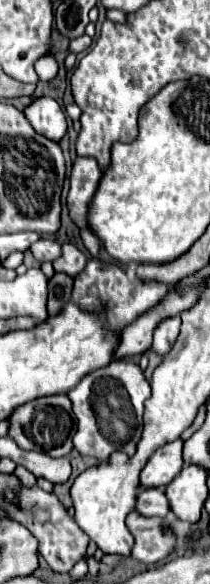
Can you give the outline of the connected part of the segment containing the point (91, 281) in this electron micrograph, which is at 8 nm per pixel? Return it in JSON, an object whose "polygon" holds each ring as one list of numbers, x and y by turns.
{"polygon":[[91,259,85,267,85,273,79,273,75,277,75,287,73,287,73,297,71,301,87,311,99,311,101,305,107,305,107,317,109,317,109,327,113,329,123,329,125,325,129,325,131,321,135,321,139,315,147,313,149,309,153,309,155,305,159,305,169,291,173,291,177,287,177,283,173,285,161,285,159,281,141,281,135,279,131,281,125,271,111,263,111,265,103,265,103,261]]}

